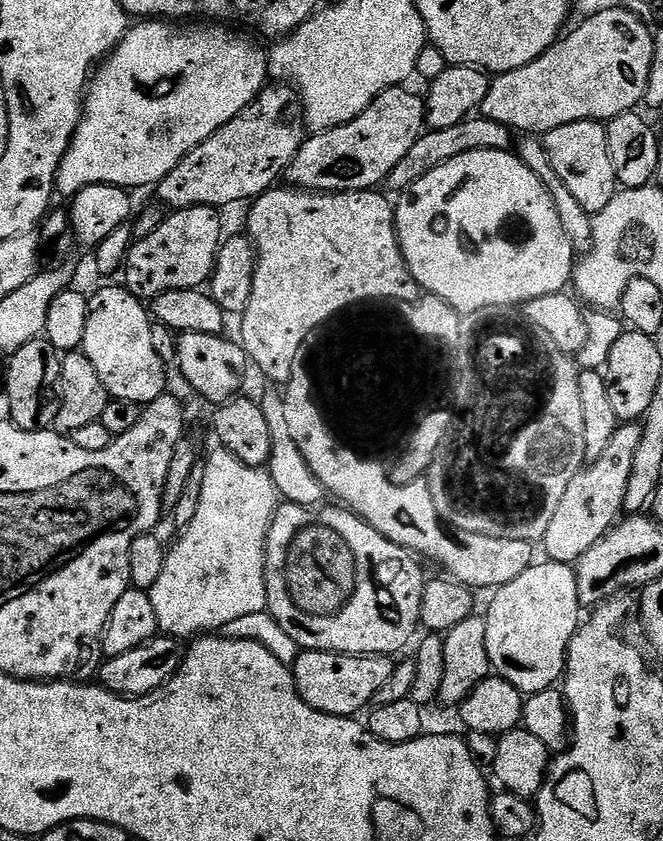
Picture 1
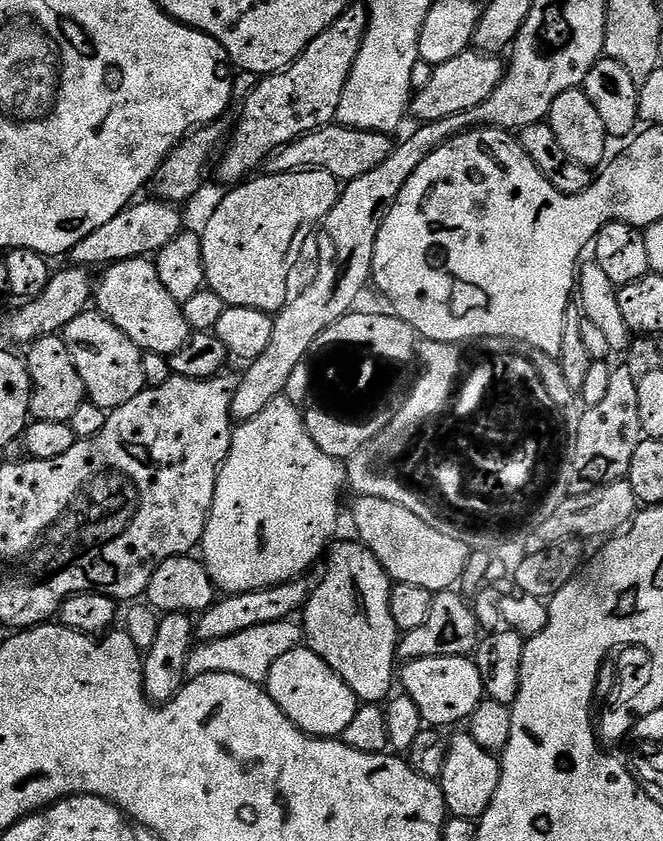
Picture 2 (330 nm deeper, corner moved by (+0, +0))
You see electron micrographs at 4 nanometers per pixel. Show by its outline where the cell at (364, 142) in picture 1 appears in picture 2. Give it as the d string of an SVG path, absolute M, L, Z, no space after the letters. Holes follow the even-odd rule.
M475 50L458 54L454 58L450 58L450 62L442 62L435 65L432 70L430 83L422 86L422 90L415 93L410 101L411 115L413 117L416 115L417 121L427 122L438 118L450 118L450 114L462 114L466 110L474 110L474 106L486 102L490 98L490 94L494 94L494 90L502 82L505 67L505 61L500 56L488 56L484 52Z

